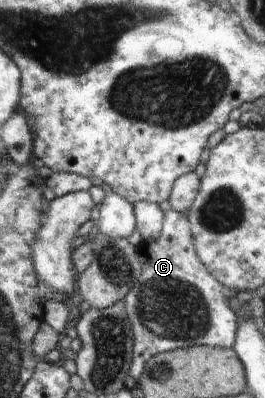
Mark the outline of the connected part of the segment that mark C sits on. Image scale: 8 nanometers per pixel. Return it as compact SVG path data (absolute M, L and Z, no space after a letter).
M172 209L163 215L163 227L155 241L140 242L138 258L143 264L142 274L123 298L125 311L131 324L133 349L128 375L136 380L144 365L158 353L192 345L208 345L233 349L237 333L237 318L230 308L227 289L216 280L196 254L186 215Z

